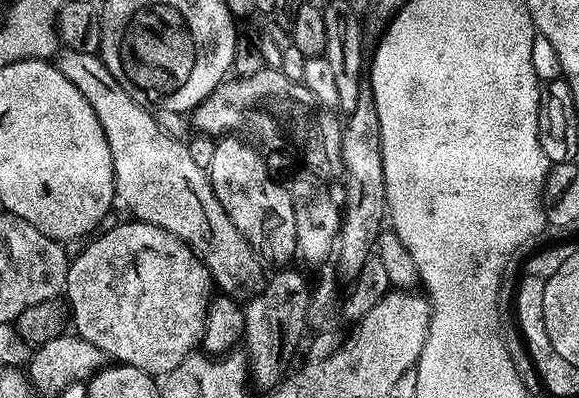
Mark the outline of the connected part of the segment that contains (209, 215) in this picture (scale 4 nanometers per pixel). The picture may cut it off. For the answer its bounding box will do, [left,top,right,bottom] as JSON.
[54,47,266,302]

